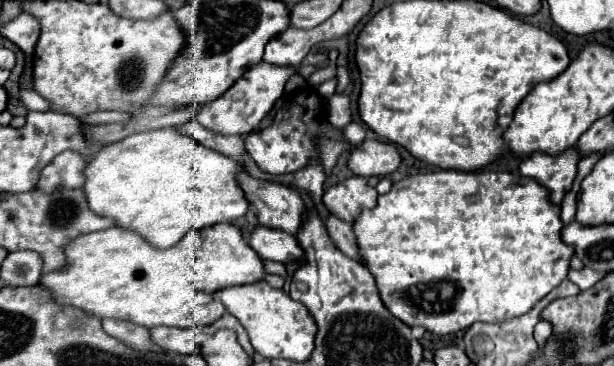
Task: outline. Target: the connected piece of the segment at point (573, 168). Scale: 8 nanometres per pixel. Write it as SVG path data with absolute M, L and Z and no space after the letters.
M568 148L564 156L544 156L542 152L536 152L522 160L520 176L534 178L540 186L544 186L550 192L548 200L560 206L562 198L566 196L576 178L578 162L580 156L574 148Z

